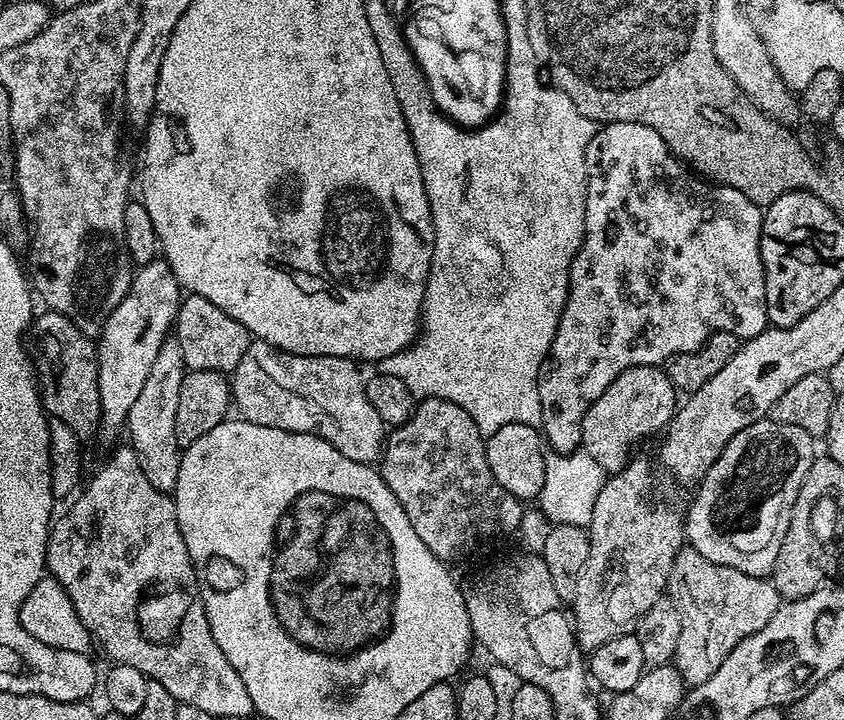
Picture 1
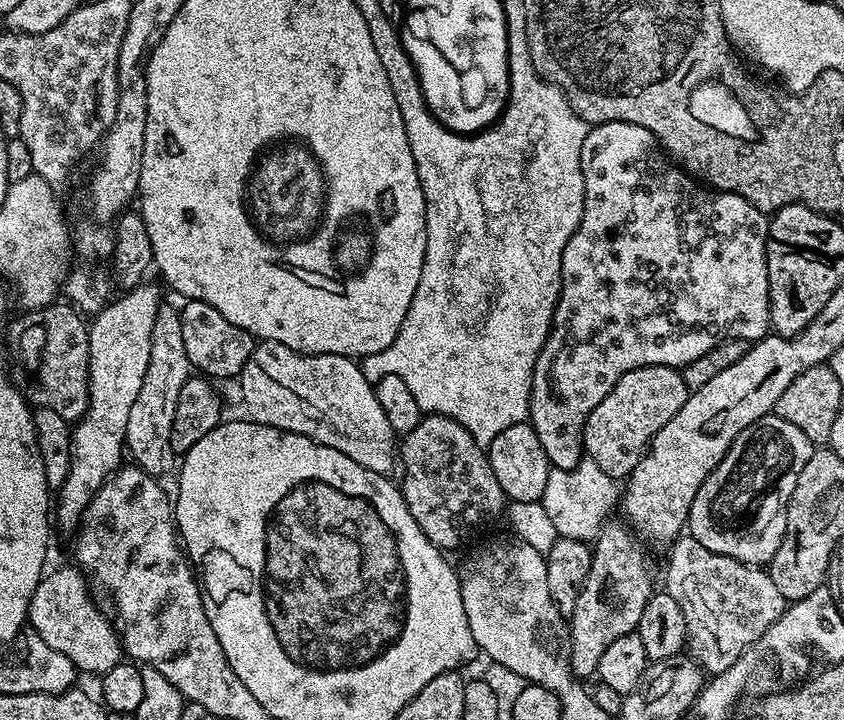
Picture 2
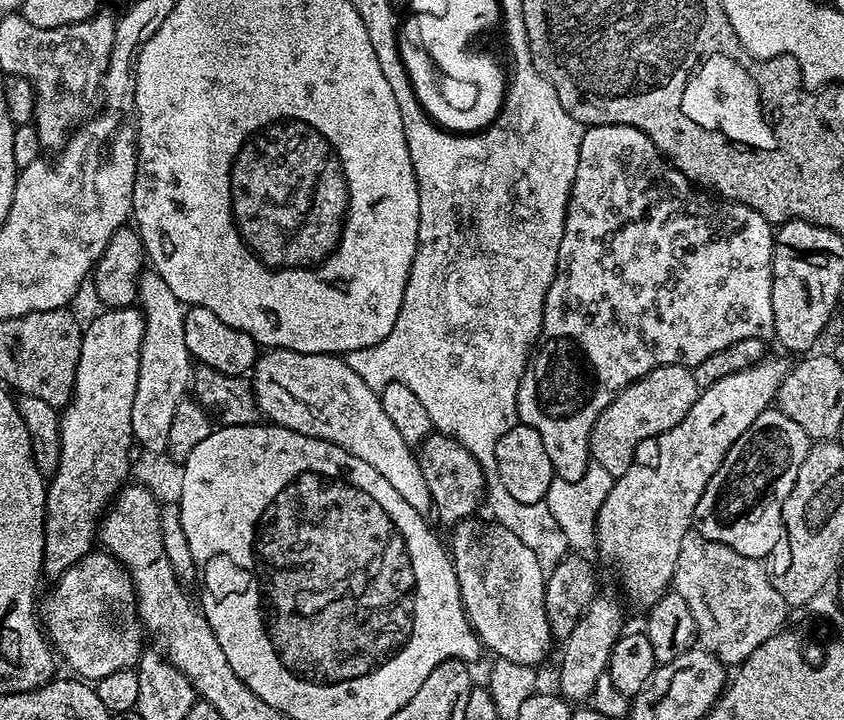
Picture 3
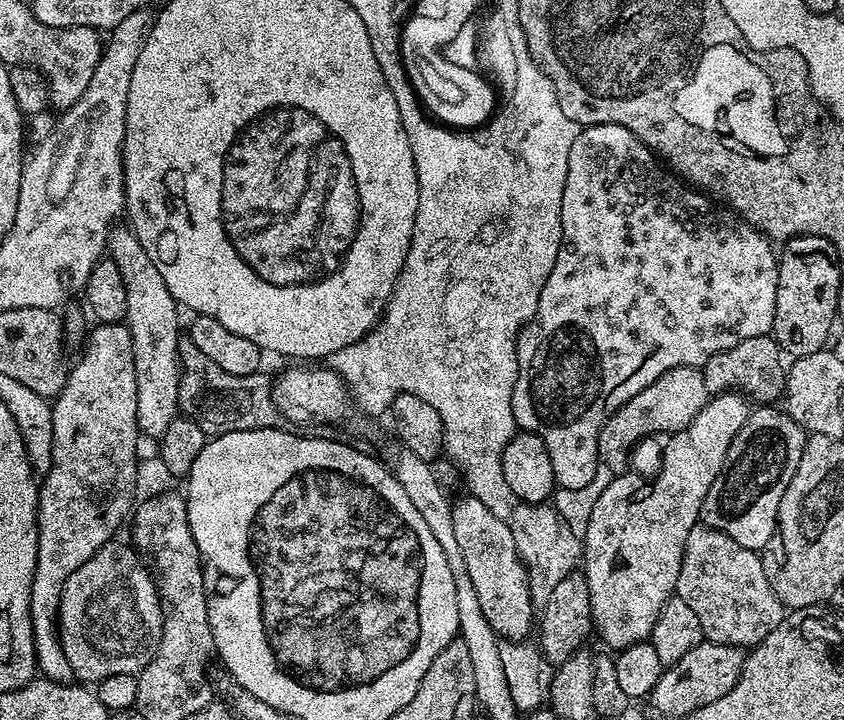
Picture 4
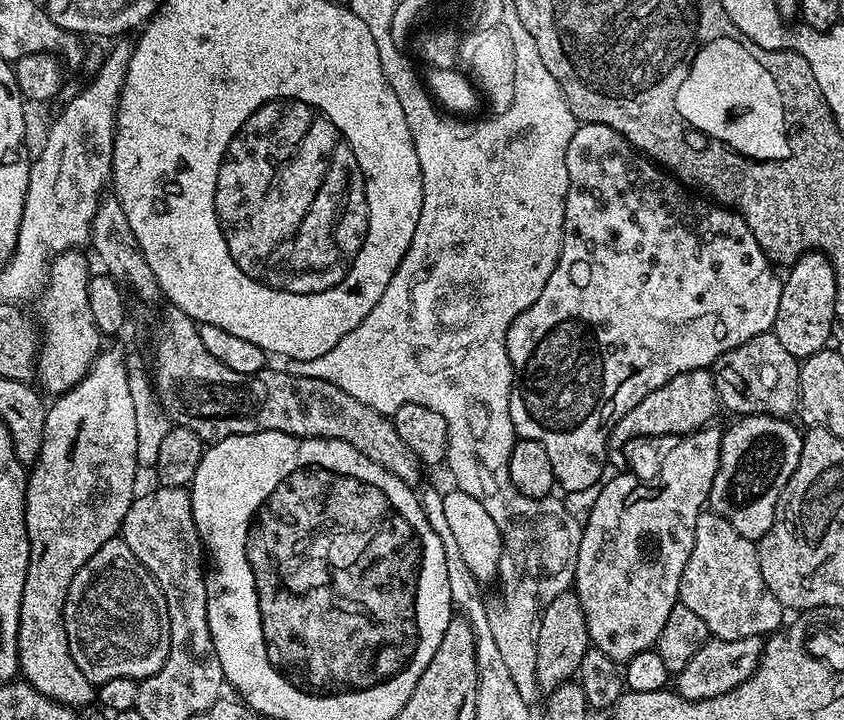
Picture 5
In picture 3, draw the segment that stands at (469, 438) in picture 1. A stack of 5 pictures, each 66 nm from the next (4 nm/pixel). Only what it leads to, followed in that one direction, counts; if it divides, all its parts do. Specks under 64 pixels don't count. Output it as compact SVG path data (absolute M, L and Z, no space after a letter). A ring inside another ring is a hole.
M433 434L418 445L418 459L422 478L430 486L432 508L442 523L455 526L477 515L476 507L481 507L486 496L486 473L466 446L458 443L455 436Z

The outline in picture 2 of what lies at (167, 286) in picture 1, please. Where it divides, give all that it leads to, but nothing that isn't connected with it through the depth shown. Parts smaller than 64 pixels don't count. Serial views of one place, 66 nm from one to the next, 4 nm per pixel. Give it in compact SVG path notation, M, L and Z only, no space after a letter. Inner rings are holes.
M149 282L129 288L117 295L88 324L88 409L72 428L72 461L66 482L58 489L60 501L54 504L54 520L69 530L75 529L86 506L113 472L121 467L120 452L125 451L126 422L130 406L142 390L146 366L150 362L150 334L154 334L154 318L162 307L160 292Z

